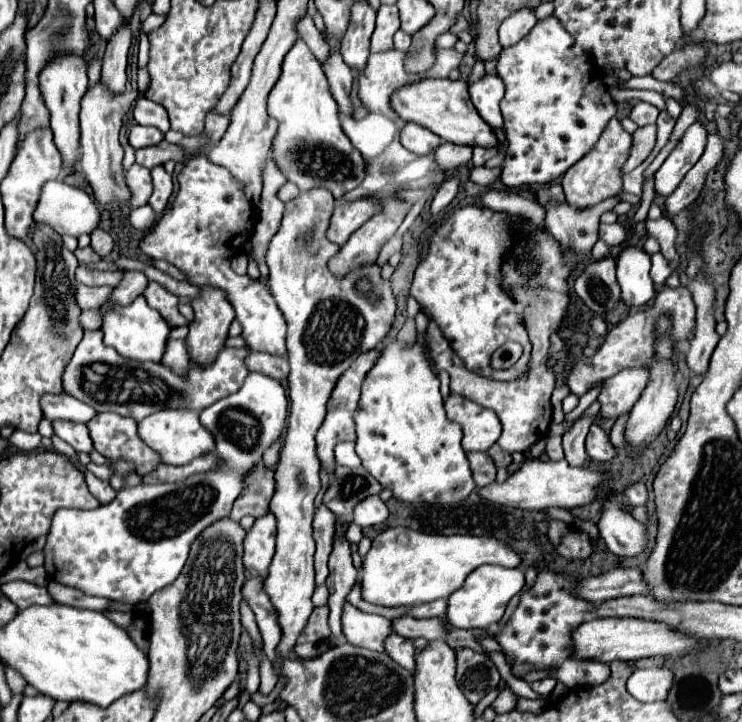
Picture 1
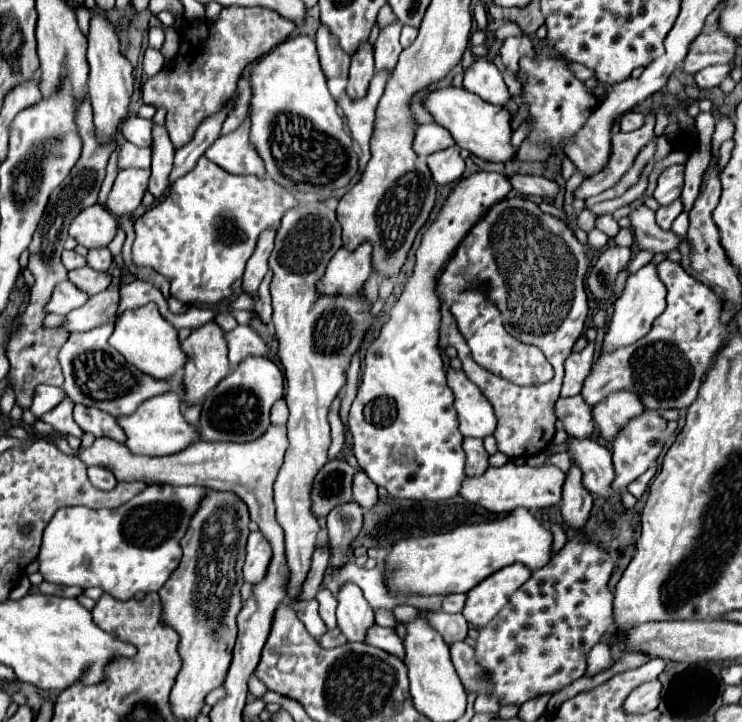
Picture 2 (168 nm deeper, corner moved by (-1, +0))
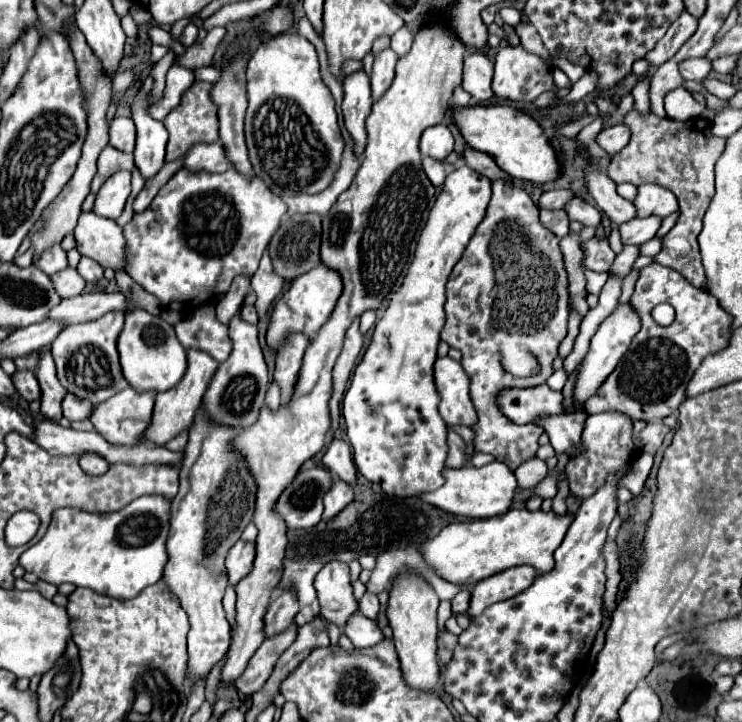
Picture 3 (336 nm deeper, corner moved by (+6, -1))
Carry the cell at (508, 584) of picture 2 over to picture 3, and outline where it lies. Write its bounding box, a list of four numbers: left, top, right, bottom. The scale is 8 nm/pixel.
[467,565,537,617]

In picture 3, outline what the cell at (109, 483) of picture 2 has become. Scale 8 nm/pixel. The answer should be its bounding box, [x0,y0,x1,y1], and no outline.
[79,455,109,477]

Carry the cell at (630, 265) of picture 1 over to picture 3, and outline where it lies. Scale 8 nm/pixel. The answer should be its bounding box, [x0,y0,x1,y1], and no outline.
[575,303,641,405]

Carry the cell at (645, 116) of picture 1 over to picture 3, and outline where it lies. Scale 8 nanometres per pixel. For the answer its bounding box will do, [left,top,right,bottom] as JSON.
[597,123,631,155]

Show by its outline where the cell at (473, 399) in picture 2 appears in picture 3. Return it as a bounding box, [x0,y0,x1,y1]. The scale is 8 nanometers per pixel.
[435,357,477,427]

